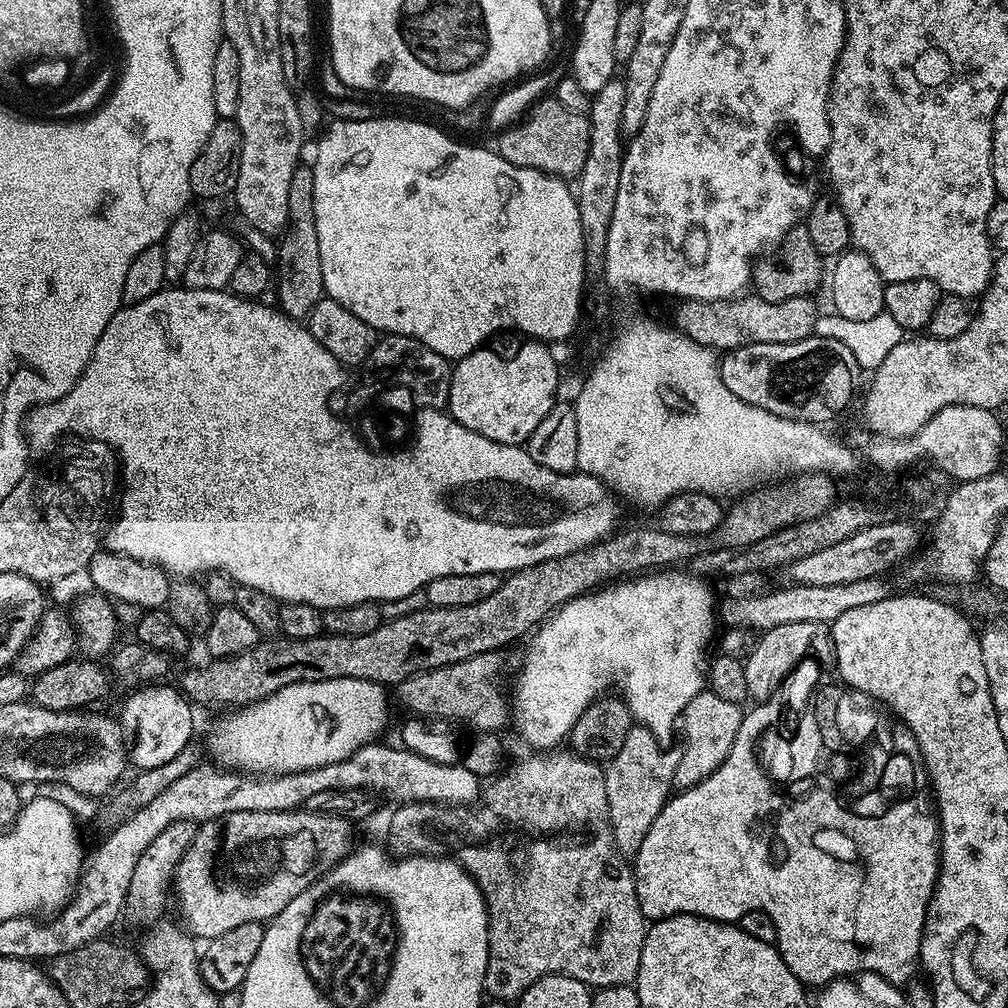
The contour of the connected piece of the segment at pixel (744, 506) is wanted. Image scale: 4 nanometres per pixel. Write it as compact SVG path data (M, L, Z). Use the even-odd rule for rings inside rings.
M814 472L797 475L793 480L796 481L789 488L768 488L765 492L753 491L737 499L735 501L737 504L725 511L724 519L714 533L715 539L720 539L719 543L725 548L745 548L754 542L762 542L762 538L789 526L801 524L804 520L813 520L815 516L825 515L828 509L837 503L837 481L833 477L823 472Z

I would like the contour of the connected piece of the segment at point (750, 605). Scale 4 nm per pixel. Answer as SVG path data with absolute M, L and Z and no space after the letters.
M881 577L861 578L858 582L848 582L842 586L787 586L781 592L770 592L766 596L744 596L741 600L723 601L722 620L732 628L753 628L756 634L769 632L776 626L786 626L796 622L810 622L811 624L831 625L833 620L842 618L846 610L855 610L858 606L871 606L874 602L882 602L890 595L890 588L884 585L885 581Z

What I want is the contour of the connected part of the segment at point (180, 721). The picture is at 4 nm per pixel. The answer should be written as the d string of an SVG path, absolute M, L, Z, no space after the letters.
M157 682L151 686L135 689L132 696L120 708L118 719L124 748L128 752L131 767L136 770L166 766L174 754L181 752L187 744L193 743L192 736L192 711L190 703L183 691L177 687L167 688L167 683Z

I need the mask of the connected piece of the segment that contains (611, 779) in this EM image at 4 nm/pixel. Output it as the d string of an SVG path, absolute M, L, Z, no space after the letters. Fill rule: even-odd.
M634 726L626 734L622 750L604 768L606 778L606 802L608 803L607 823L612 824L610 835L616 840L621 853L634 854L642 846L654 818L663 810L664 803L673 795L672 779L676 773L677 757L671 756L665 745L660 744L643 726Z

